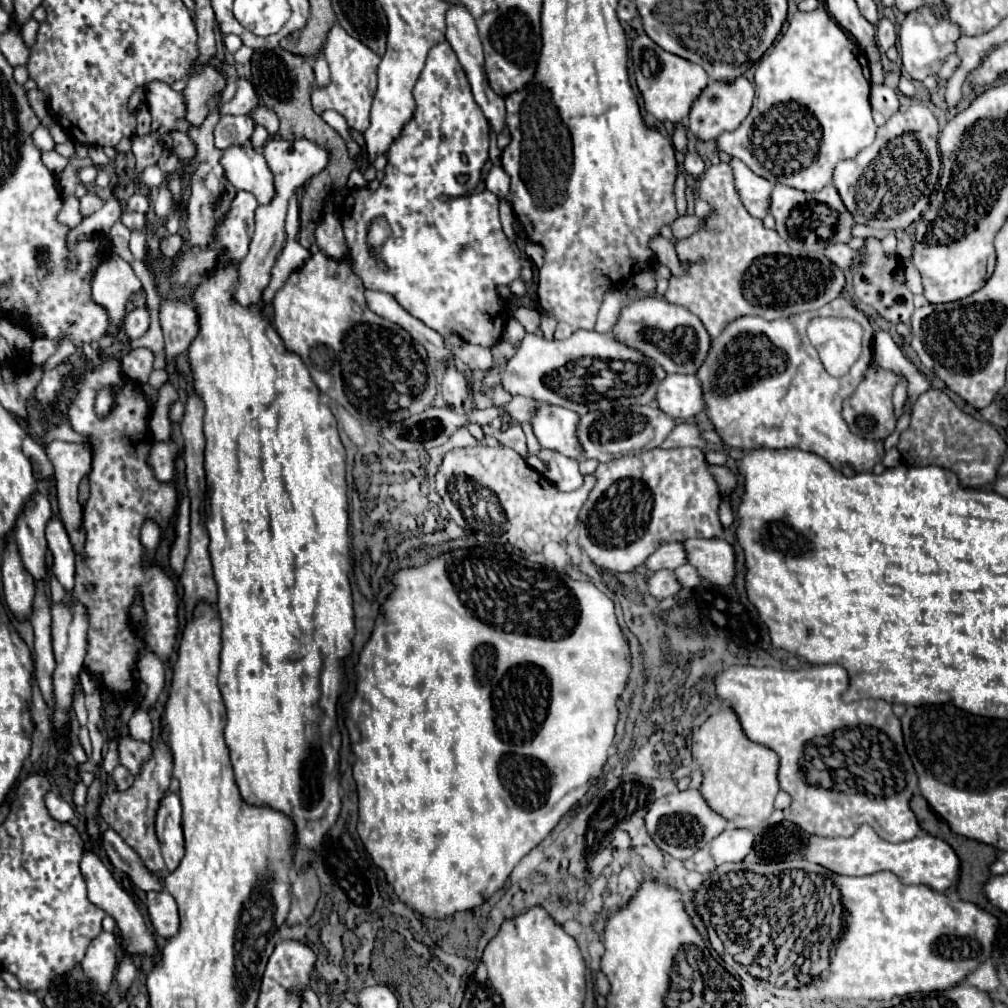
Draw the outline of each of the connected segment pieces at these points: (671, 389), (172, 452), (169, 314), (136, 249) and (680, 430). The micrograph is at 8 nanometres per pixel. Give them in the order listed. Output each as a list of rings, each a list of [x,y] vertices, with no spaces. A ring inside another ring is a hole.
[[[667,374],[663,386],[659,386],[657,404],[675,420],[691,420],[705,410],[699,378],[687,374]]]
[[[155,442],[151,448],[151,468],[155,476],[161,482],[171,482],[175,478],[175,456],[177,456],[177,446],[173,442]]]
[[[161,300],[159,306],[159,322],[165,336],[167,346],[167,366],[165,370],[175,374],[175,360],[181,352],[185,352],[199,332],[197,314],[193,304],[177,302],[177,300]]]
[[[147,226],[141,232],[133,232],[131,234],[129,250],[131,250],[135,260],[143,260],[143,256],[145,256],[145,234],[147,234]]]
[[[681,422],[675,426],[675,430],[669,434],[667,442],[663,442],[663,448],[679,448],[679,446],[693,446],[699,448],[701,452],[707,452],[707,442],[701,436],[703,432],[699,430],[697,424],[693,422]]]

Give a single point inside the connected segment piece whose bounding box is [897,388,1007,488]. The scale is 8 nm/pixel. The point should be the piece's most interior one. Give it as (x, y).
(940, 434)

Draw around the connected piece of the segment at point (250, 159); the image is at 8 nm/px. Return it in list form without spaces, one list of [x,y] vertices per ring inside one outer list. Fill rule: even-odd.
[[[251,144],[225,148],[221,166],[225,170],[225,178],[237,190],[251,192],[259,204],[271,202],[271,194],[275,194],[271,170],[267,170],[267,162],[263,162],[263,156]]]

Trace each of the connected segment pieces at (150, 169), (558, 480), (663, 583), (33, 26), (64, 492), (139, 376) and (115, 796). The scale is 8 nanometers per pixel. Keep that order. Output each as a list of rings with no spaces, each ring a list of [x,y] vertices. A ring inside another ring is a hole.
[[[147,166],[143,170],[143,182],[145,182],[145,186],[149,186],[151,190],[157,192],[163,186],[163,172],[157,166]]]
[[[541,450],[539,458],[547,462],[547,470],[543,475],[559,490],[570,492],[583,485],[584,477],[576,460],[561,456],[553,450]]]
[[[659,570],[653,576],[649,576],[649,594],[663,600],[669,596],[675,596],[681,590],[681,582],[677,580],[673,570]]]
[[[29,20],[25,26],[23,26],[23,42],[27,48],[31,48],[35,44],[35,36],[37,36],[37,28],[39,28],[39,22],[37,20]]]
[[[55,440],[45,448],[55,468],[61,520],[69,532],[73,548],[79,552],[83,546],[81,532],[81,504],[77,502],[77,486],[91,468],[91,450],[85,444],[69,444]]]
[[[135,348],[121,356],[121,366],[129,378],[145,384],[153,370],[153,352],[147,348]]]
[[[155,742],[155,752],[143,764],[141,774],[135,776],[133,786],[127,788],[125,792],[105,792],[101,796],[103,802],[99,806],[101,818],[113,830],[117,830],[117,834],[141,856],[145,866],[155,874],[161,874],[165,870],[165,862],[163,862],[163,856],[161,856],[161,846],[159,846],[157,834],[155,834],[155,812],[159,808],[159,802],[167,794],[169,782],[171,782],[171,752],[163,742]]]

